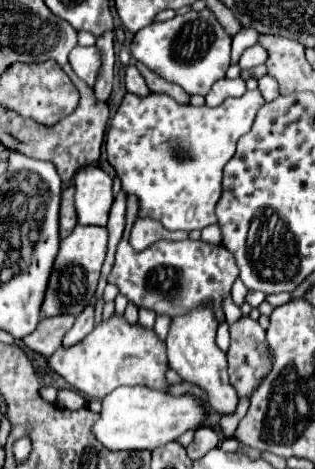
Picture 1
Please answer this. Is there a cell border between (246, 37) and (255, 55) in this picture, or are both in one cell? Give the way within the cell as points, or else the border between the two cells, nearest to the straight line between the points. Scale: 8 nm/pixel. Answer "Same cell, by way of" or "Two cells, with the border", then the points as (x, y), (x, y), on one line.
Two cells, with the border (238, 64), (239, 60), (241, 59), (241, 56), (243, 55), (243, 52), (245, 52), (247, 48), (255, 46), (255, 44), (258, 43)

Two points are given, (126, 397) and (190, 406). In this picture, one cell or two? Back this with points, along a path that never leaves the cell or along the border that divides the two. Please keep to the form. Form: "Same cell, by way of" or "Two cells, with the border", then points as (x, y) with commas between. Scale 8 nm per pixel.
Same cell, by way of (140, 414)

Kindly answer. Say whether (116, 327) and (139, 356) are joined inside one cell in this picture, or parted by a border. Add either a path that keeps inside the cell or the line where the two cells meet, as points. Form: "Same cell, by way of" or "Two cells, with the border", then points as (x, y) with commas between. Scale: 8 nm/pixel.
Same cell, by way of (121, 343)

